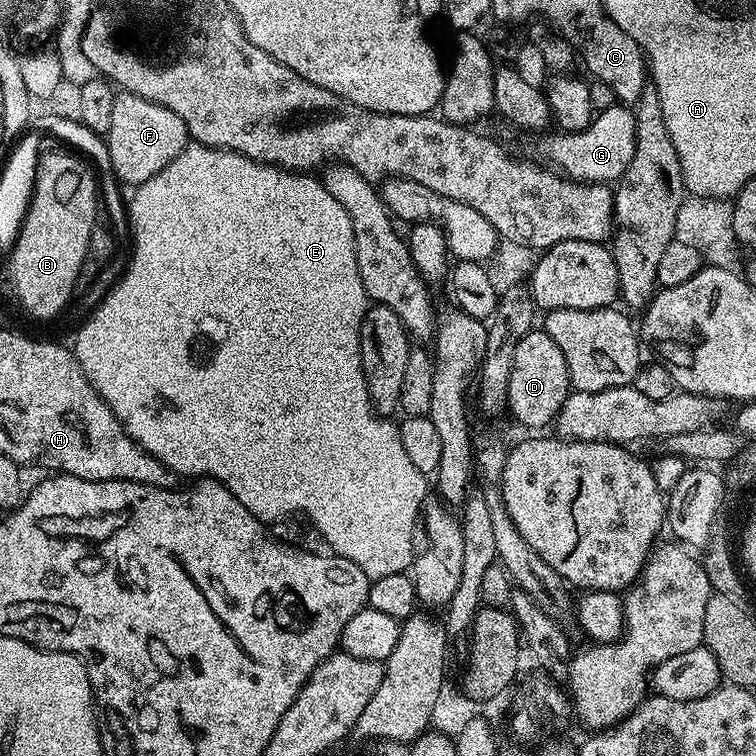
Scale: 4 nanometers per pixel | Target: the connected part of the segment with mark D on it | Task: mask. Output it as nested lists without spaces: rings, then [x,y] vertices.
[[[533,330],[518,342],[518,350],[514,350],[514,370],[510,370],[510,386],[508,387],[507,411],[524,428],[544,428],[555,421],[556,415],[562,410],[562,406],[568,401],[570,395],[570,381],[566,360],[554,338],[543,330]]]

